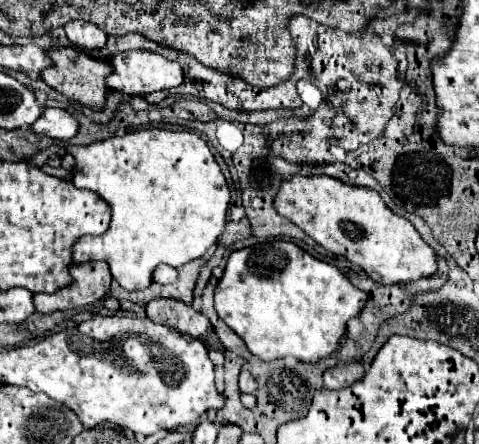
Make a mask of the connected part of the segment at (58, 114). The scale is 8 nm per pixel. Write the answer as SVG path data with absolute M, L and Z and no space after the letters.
M46 107L38 117L38 121L32 125L32 131L60 141L70 141L72 137L76 137L78 129L80 125L72 113L68 113L66 109L52 109L52 107Z

